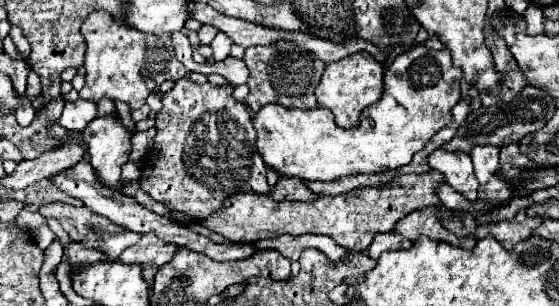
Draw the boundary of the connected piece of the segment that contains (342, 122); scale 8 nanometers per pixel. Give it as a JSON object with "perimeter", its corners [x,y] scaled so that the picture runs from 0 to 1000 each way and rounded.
{"perimeter":[[[631,173],[581,219],[571,278],[564,284],[564,317],[571,350],[581,350],[599,376],[599,402],[606,415],[628,422],[642,408],[642,376],[649,369],[649,356],[678,330],[682,258],[685,258],[685,212],[678,199],[671,199],[660,173]]]}

